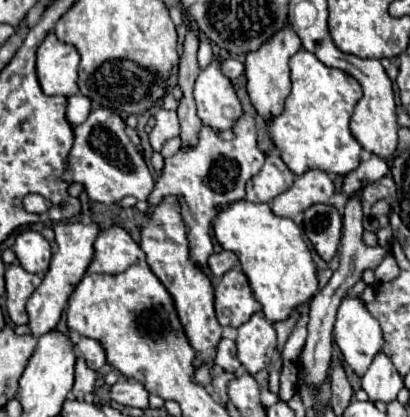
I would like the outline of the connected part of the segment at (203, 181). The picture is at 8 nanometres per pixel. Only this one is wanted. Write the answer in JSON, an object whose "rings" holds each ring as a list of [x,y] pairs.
{"rings":[[[243,114],[243,118],[239,120],[239,126],[235,126],[235,140],[229,140],[229,142],[221,140],[213,130],[207,130],[207,126],[203,126],[199,134],[199,144],[195,148],[179,150],[173,158],[165,160],[163,174],[157,178],[157,184],[147,198],[151,208],[159,206],[163,196],[177,198],[181,206],[183,222],[187,226],[189,256],[211,280],[213,280],[213,274],[207,266],[207,258],[213,254],[211,224],[219,212],[219,206],[233,204],[245,198],[245,184],[255,174],[259,174],[263,160],[265,160],[265,154],[257,146],[253,116]]]}

